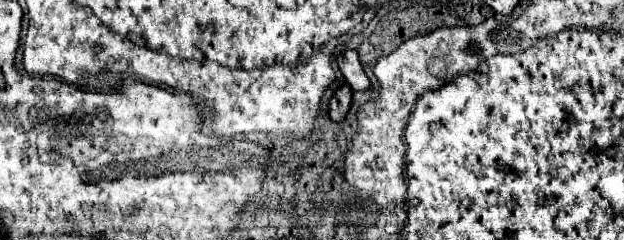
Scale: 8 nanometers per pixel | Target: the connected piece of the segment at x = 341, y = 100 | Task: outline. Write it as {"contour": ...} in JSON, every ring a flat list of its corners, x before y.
{"contour":[[344,84,330,100,330,120,342,122,350,110,350,102,352,102,352,88,348,84]]}

